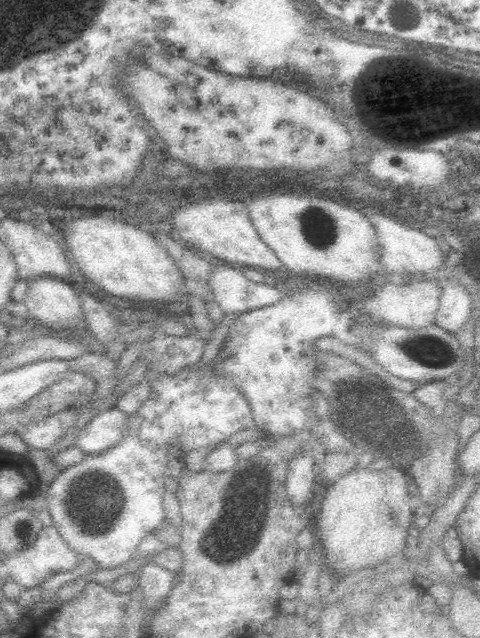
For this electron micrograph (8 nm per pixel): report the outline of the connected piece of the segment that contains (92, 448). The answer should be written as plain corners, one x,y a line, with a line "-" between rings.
116,406
99,411
80,431
75,446
87,456
111,449
126,435
129,414

